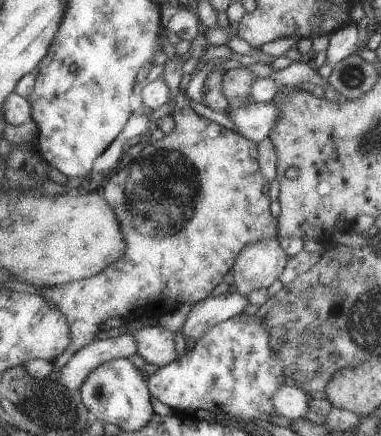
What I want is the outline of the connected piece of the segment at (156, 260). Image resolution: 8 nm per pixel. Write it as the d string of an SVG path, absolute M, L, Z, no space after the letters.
M180 90L170 114L175 123L172 131L146 145L132 161L116 171L102 189L102 199L112 209L122 233L122 257L96 275L39 289L40 296L66 318L70 332L68 347L52 360L55 371L75 351L95 339L95 333L106 319L120 317L131 321L141 316L156 317L175 310L180 304L195 304L222 282L223 275L232 268L238 251L246 243L278 237L277 219L268 209L269 183L260 175L257 145L197 115Z

